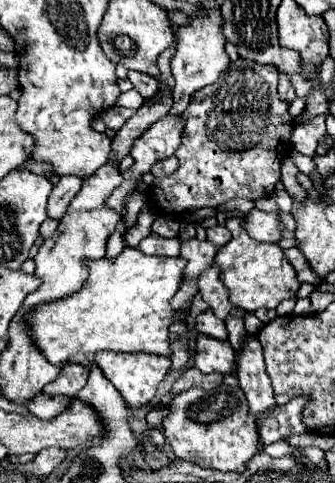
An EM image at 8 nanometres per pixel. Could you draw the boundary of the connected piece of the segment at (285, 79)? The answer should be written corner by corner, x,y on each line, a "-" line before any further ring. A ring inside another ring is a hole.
280,71
280,77
278,77
278,95
282,95
288,103
292,103
294,97
296,97
294,87
290,83
290,77
286,73
282,73
282,71

